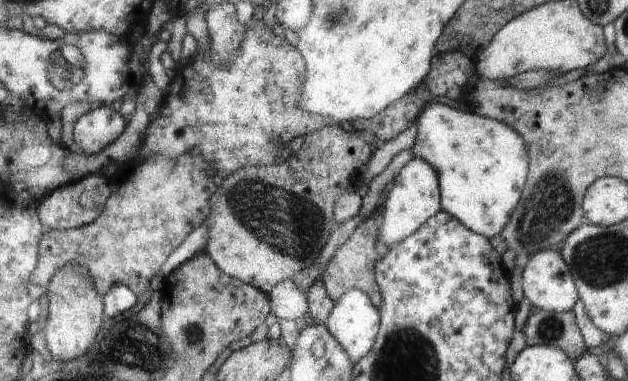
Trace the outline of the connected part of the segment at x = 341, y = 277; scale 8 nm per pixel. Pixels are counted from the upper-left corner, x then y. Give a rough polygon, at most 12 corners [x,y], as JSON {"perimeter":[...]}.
{"perimeter":[[374,216],[341,245],[321,275],[336,302],[367,293],[378,308]]}

